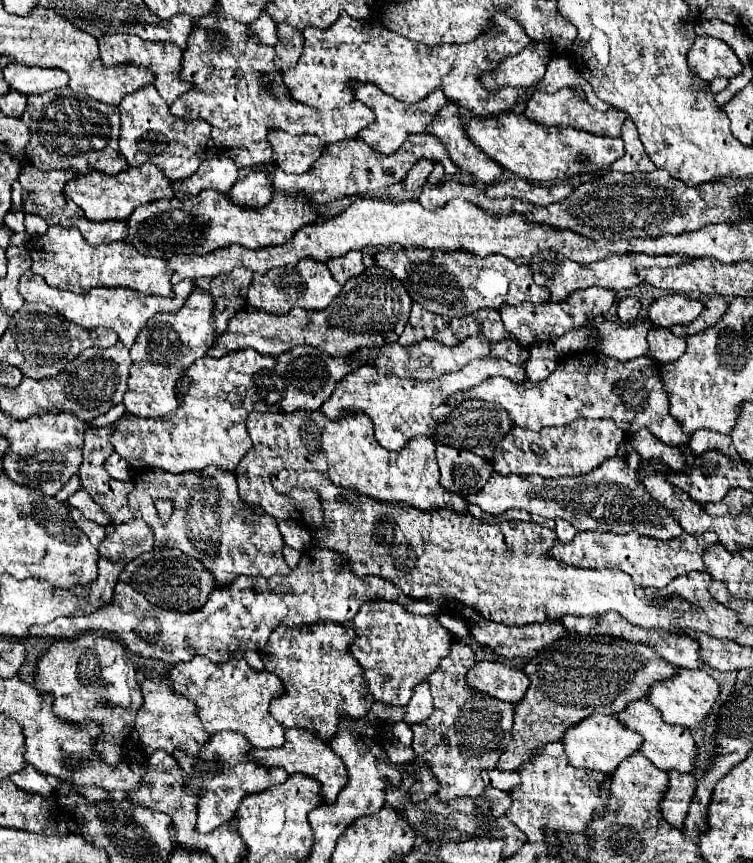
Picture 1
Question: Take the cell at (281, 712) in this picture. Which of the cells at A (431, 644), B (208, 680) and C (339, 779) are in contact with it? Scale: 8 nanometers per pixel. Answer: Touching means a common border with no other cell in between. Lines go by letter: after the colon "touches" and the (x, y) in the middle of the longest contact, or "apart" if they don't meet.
A: touches (357, 661)
B: touches (276, 697)
C: touches (308, 729)

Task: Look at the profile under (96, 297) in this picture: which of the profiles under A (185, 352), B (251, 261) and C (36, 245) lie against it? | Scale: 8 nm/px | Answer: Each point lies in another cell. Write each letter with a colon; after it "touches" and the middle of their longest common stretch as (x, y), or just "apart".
A: touches (158, 312)
B: touches (182, 280)
C: touches (101, 286)

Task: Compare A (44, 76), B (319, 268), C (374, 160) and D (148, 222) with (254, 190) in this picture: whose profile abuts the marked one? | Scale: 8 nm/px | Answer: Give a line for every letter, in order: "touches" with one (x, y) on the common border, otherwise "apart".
A: apart
B: apart
C: touches (270, 182)
D: touches (245, 207)

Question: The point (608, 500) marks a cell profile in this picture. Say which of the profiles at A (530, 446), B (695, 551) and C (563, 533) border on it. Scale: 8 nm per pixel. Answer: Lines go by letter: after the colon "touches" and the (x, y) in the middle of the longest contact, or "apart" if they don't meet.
A: touches (562, 476)
B: touches (630, 530)
C: touches (568, 522)

